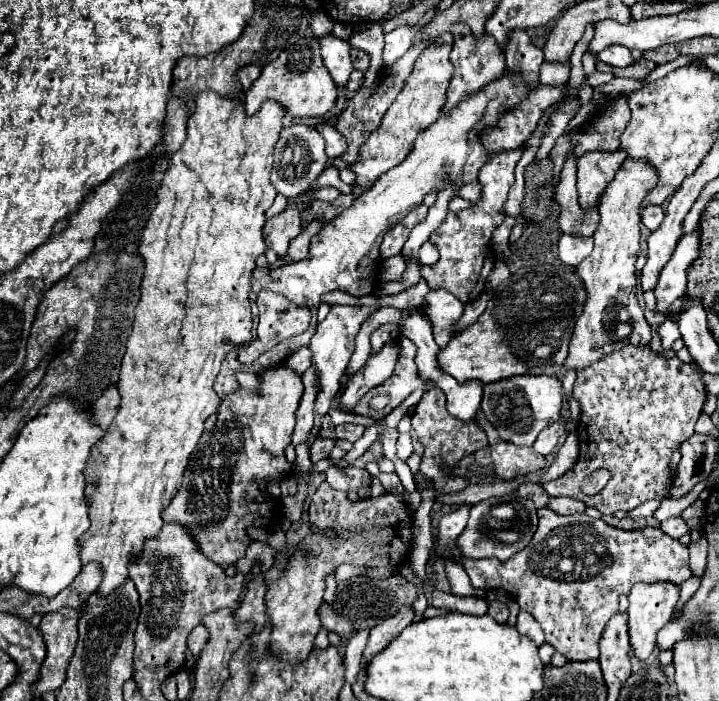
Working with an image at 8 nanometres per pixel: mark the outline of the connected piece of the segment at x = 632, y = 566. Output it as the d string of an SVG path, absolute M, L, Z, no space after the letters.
M469 505L441 517L437 553L451 549L463 563L475 589L505 589L515 597L523 611L529 611L545 633L545 641L553 645L569 661L589 661L599 657L599 637L619 607L619 595L627 595L635 583L669 581L681 585L693 573L689 569L689 551L677 539L665 535L657 527L639 531L621 531L601 519L585 513L559 515L551 509L539 509L539 527L533 541L509 561L465 559L455 547L455 537L467 525Z

